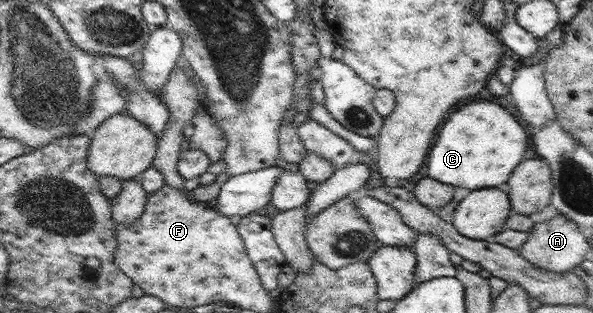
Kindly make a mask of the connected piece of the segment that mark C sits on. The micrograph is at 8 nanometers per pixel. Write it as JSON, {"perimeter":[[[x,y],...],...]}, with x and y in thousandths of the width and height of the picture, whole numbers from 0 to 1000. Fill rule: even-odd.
{"perimeter":[[[806,313],[791,316],[784,339],[757,371],[720,495],[720,562],[769,604],[841,597],[862,569],[895,460],[885,412],[848,339],[801,316]]]}

